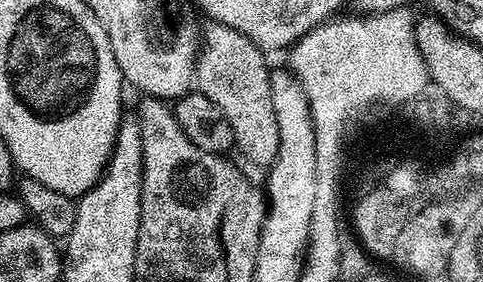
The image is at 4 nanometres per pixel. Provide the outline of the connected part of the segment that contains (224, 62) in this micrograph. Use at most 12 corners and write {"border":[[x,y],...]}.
{"border":[[202,29],[197,92],[232,123],[237,152],[280,151],[267,54],[240,31]]}

